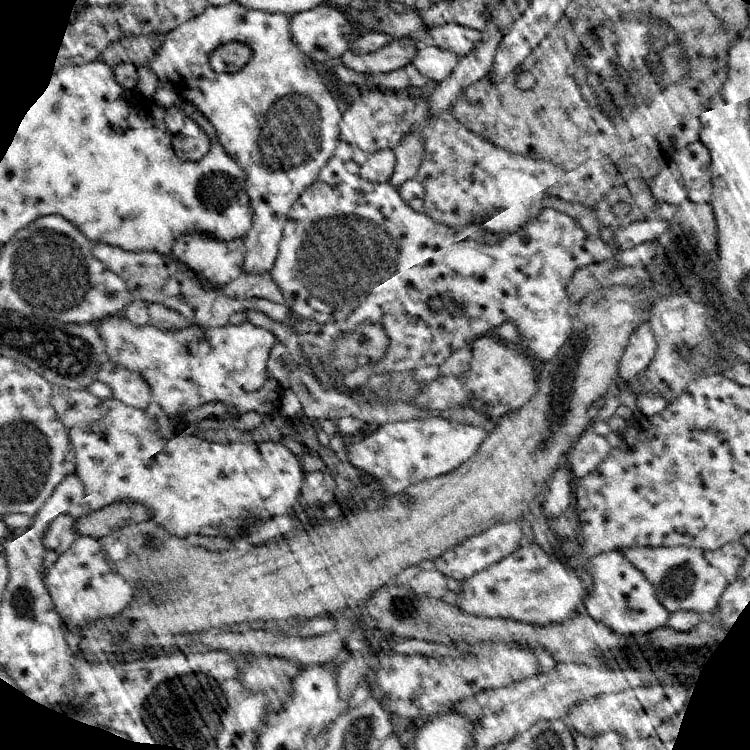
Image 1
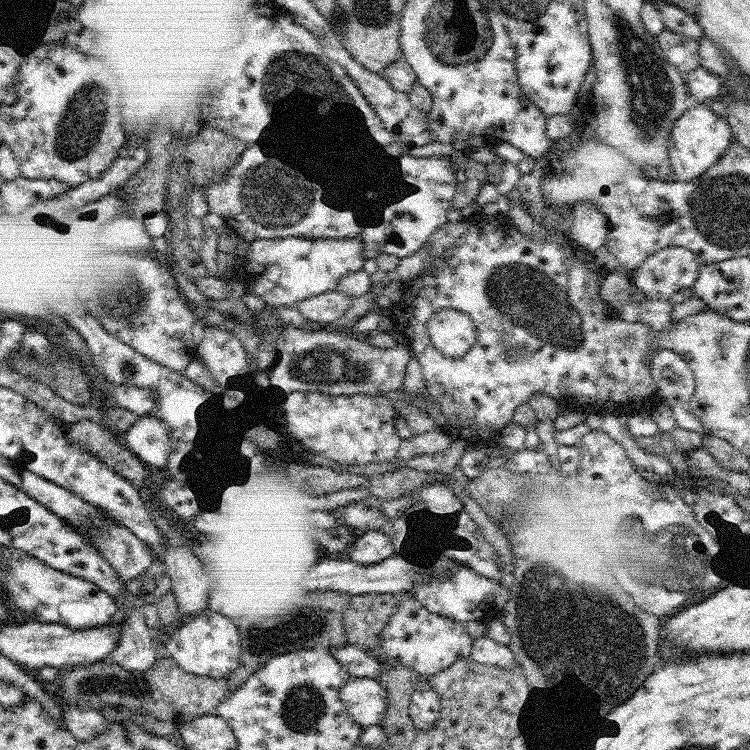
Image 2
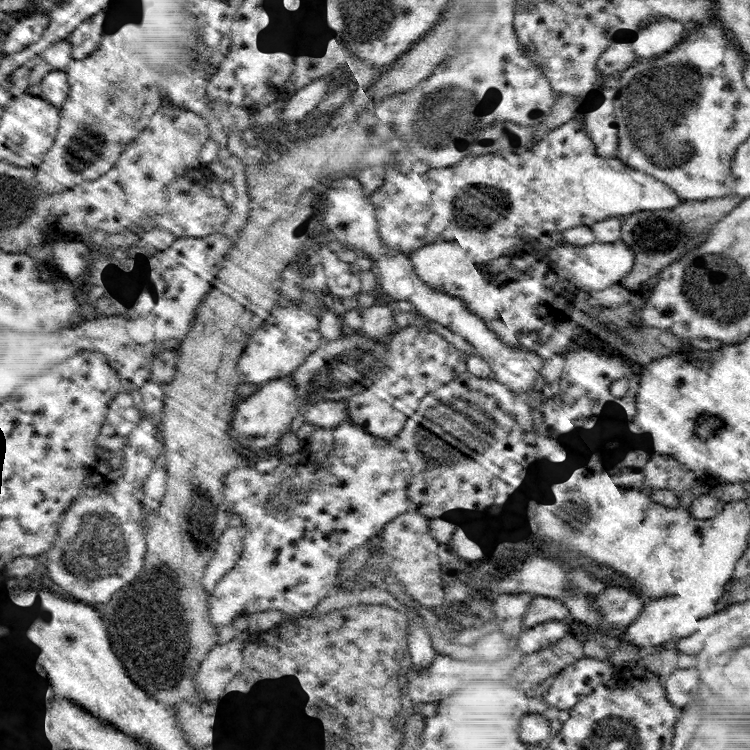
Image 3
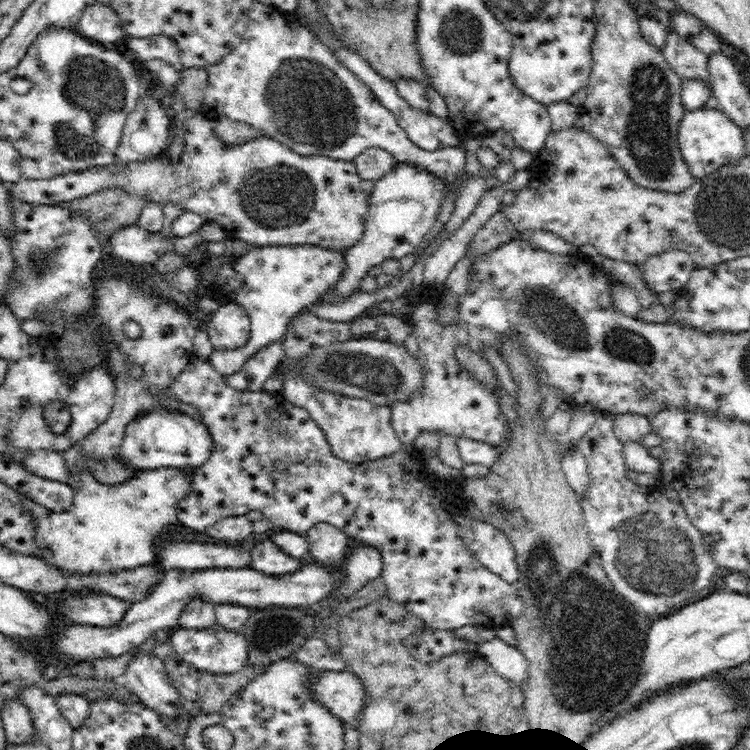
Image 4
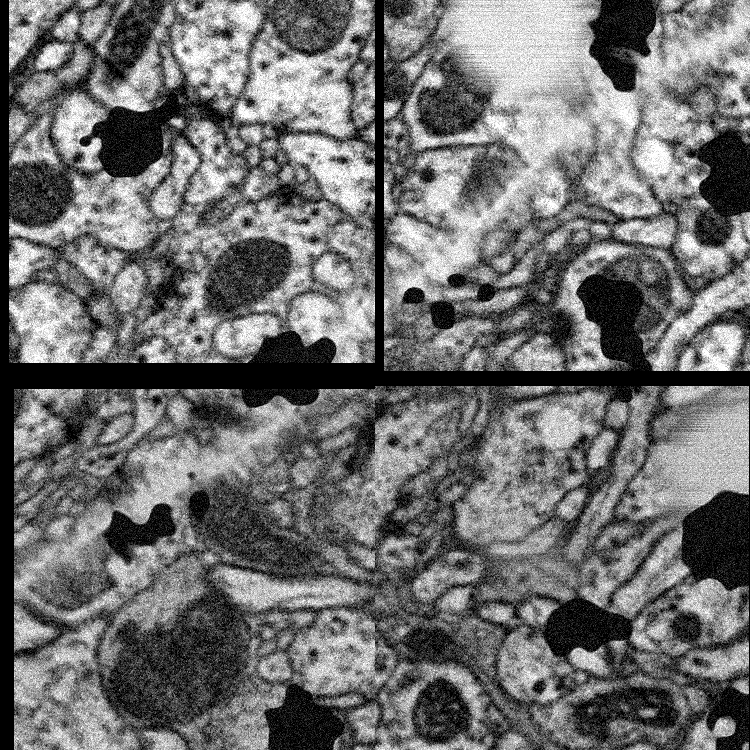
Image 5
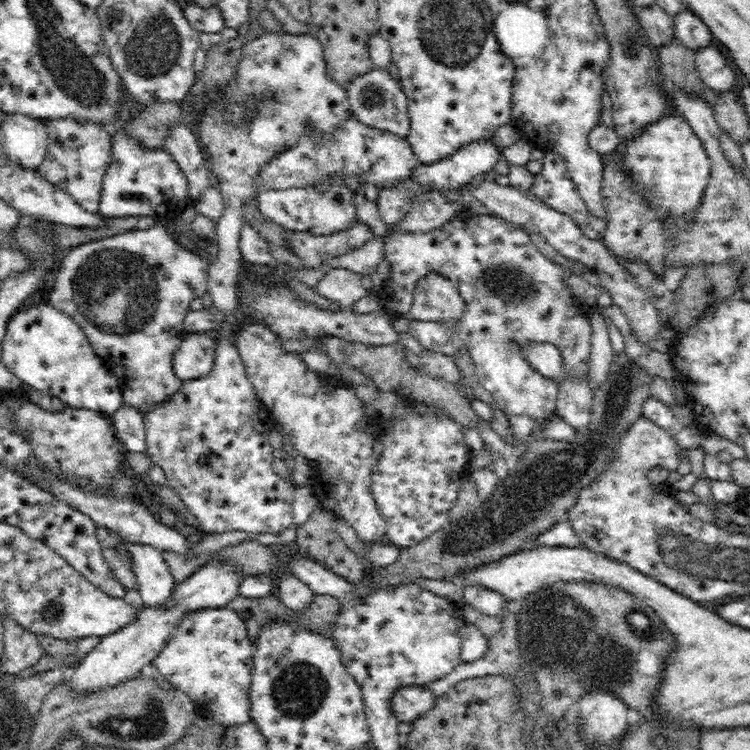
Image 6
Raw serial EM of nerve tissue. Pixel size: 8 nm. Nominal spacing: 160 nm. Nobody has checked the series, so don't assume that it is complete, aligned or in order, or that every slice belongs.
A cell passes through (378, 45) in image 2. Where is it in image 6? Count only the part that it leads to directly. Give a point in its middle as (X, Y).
(344, 13)

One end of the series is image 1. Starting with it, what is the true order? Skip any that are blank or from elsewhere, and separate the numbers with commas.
1, 3, 4, 2, 5, 6

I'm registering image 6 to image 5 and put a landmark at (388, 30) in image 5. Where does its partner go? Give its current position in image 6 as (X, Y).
(377, 40)

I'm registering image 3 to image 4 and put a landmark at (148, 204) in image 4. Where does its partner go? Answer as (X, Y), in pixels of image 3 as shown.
(609, 217)

